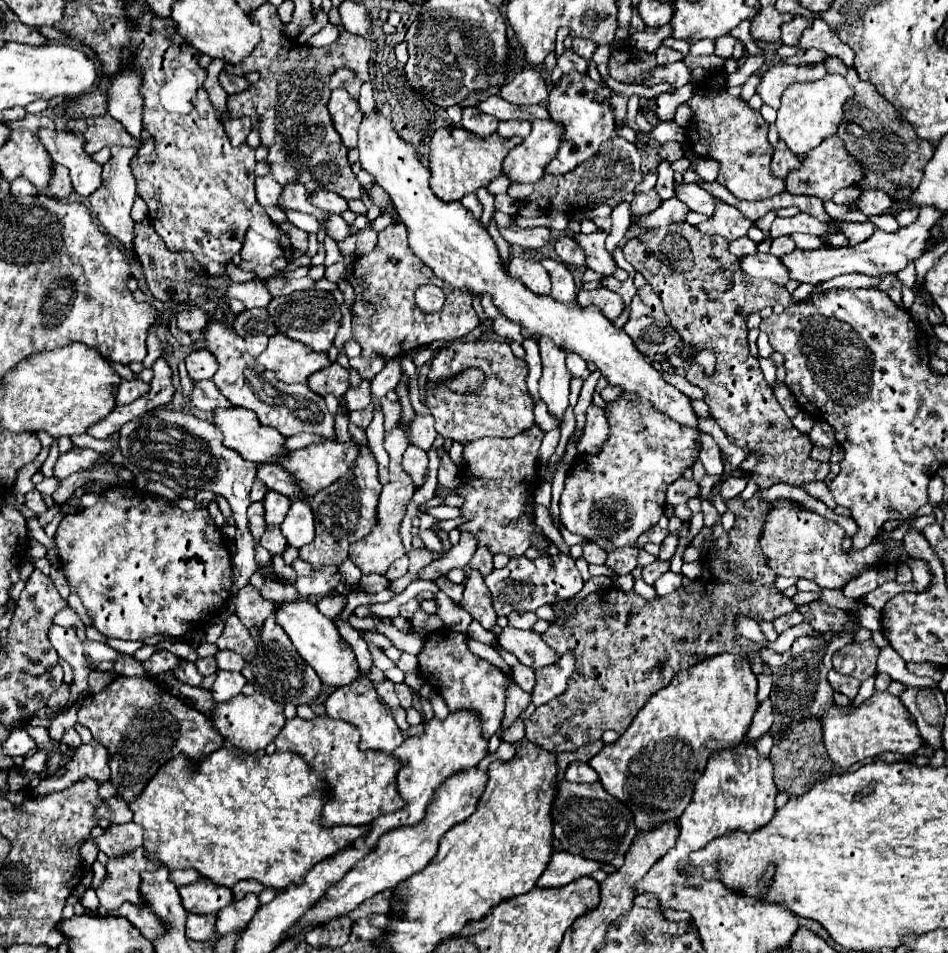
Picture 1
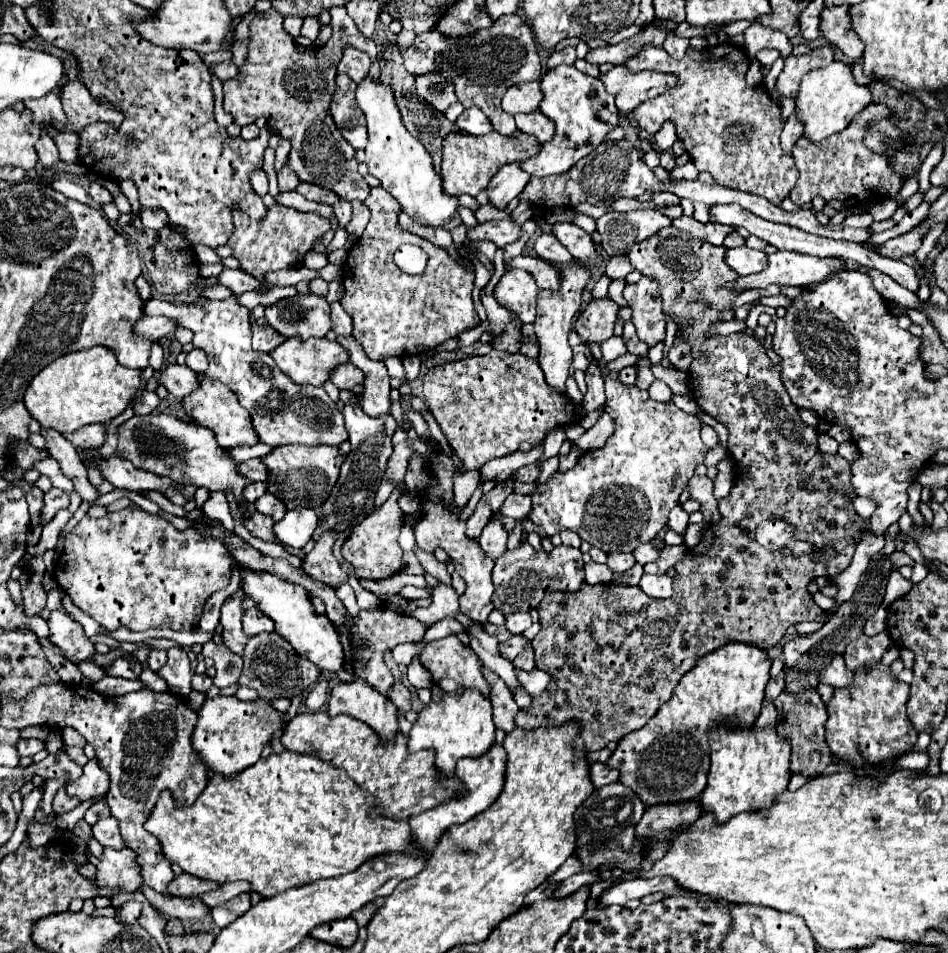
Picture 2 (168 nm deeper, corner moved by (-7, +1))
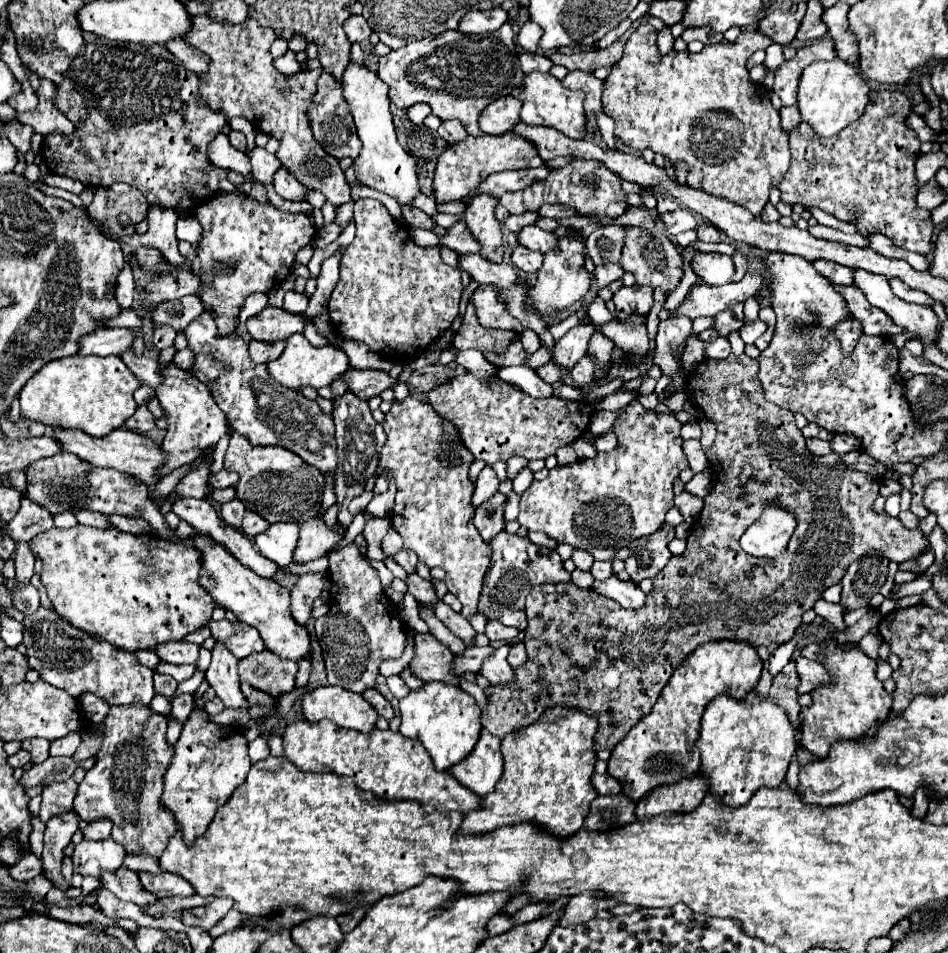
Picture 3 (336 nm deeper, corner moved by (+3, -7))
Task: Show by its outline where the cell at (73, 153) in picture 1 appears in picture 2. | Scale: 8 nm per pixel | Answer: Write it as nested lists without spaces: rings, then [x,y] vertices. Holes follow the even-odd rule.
[[[54,92],[46,94],[42,98],[36,98],[36,100],[26,100],[24,106],[34,112],[36,122],[50,120],[50,122],[60,122],[62,124],[66,120],[62,104],[60,104],[60,98]]]

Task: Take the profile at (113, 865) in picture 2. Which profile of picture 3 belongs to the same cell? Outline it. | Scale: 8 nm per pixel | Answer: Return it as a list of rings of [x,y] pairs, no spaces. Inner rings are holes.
[[[112,838],[100,840],[100,842],[90,842],[82,840],[80,844],[74,846],[74,872],[80,876],[94,876],[100,878],[102,872],[116,872],[126,854],[120,844],[116,844]]]

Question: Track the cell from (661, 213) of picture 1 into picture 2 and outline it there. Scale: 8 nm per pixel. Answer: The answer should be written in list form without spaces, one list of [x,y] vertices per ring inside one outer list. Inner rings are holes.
[[[646,208],[634,212],[606,212],[598,222],[602,234],[602,248],[608,256],[626,256],[632,244],[646,240],[660,228],[670,226],[670,218],[660,210]]]

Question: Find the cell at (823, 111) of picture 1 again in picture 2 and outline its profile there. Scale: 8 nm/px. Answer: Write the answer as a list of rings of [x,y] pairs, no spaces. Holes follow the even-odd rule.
[[[834,60],[826,68],[816,68],[804,74],[796,98],[796,108],[804,120],[804,136],[808,136],[812,142],[820,142],[832,134],[842,132],[856,116],[856,112],[860,112],[860,108],[868,106],[870,102],[872,94],[866,86],[858,86],[854,82],[852,66],[842,60]]]

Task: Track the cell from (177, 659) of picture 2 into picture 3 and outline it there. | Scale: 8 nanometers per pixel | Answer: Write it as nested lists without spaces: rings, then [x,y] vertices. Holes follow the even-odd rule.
[[[138,650],[136,656],[138,656],[138,660],[140,660],[144,666],[148,666],[148,668],[152,668],[152,670],[162,662],[162,660],[158,658],[158,654],[156,654],[156,652],[150,652],[150,650]]]

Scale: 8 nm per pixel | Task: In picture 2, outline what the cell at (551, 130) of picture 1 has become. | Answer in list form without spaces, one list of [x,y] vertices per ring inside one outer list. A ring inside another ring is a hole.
[[[506,164],[496,176],[492,176],[486,192],[490,206],[506,210],[506,206],[524,190],[524,184],[530,180],[528,174],[520,172],[518,164]]]

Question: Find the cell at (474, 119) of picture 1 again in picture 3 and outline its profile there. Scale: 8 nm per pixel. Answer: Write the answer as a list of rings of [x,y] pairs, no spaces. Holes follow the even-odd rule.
[[[446,120],[446,122],[442,122],[442,126],[438,128],[438,134],[440,134],[448,144],[462,142],[462,140],[468,136],[464,124],[458,122],[458,120]]]

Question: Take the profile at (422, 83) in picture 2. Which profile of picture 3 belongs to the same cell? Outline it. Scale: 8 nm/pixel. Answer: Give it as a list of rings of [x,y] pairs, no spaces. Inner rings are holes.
[[[414,104],[414,108],[408,108],[408,118],[414,124],[422,124],[422,120],[430,114],[430,106],[428,104]]]

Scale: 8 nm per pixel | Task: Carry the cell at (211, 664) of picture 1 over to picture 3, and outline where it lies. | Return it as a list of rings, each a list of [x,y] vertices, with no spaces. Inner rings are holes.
[[[178,694],[178,696],[174,696],[170,716],[174,716],[180,722],[184,722],[192,710],[194,710],[194,696],[192,694]]]

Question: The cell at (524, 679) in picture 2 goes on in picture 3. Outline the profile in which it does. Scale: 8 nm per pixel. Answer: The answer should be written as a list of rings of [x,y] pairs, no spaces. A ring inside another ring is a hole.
[[[506,644],[502,648],[498,648],[494,652],[494,656],[490,656],[484,664],[482,664],[482,670],[480,670],[480,676],[488,678],[490,684],[514,684],[515,675],[513,669],[509,664],[500,664],[500,662],[506,662],[506,656],[510,652],[512,644]]]

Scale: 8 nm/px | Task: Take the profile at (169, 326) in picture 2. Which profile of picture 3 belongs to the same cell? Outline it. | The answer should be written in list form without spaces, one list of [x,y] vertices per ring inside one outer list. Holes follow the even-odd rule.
[[[102,328],[80,340],[78,354],[82,354],[82,356],[88,356],[88,354],[120,356],[122,352],[132,348],[134,338],[136,338],[136,332],[130,328]]]

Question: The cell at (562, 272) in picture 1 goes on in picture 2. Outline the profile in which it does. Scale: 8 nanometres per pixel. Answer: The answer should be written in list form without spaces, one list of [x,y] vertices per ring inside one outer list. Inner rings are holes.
[[[516,256],[514,260],[506,262],[510,268],[522,268],[526,272],[530,272],[536,280],[536,286],[540,290],[554,290],[558,288],[560,284],[560,278],[558,278],[558,270],[548,264],[546,260],[540,260],[540,258],[532,258],[532,256]]]

